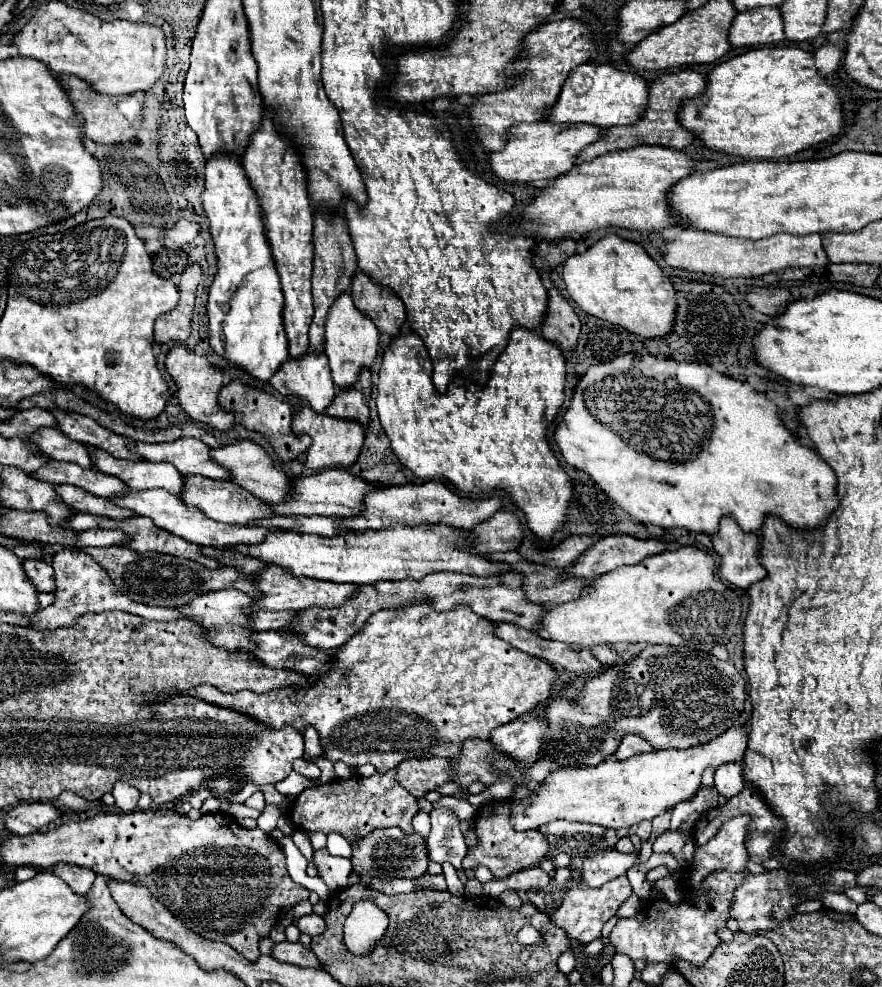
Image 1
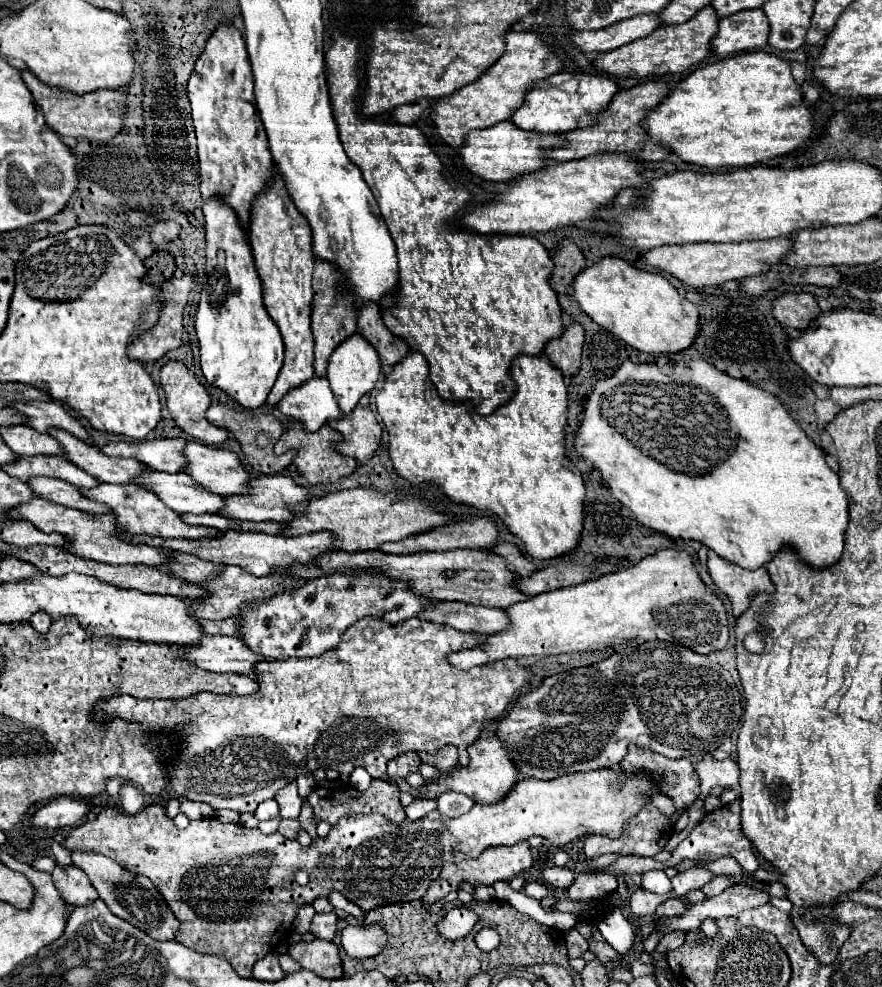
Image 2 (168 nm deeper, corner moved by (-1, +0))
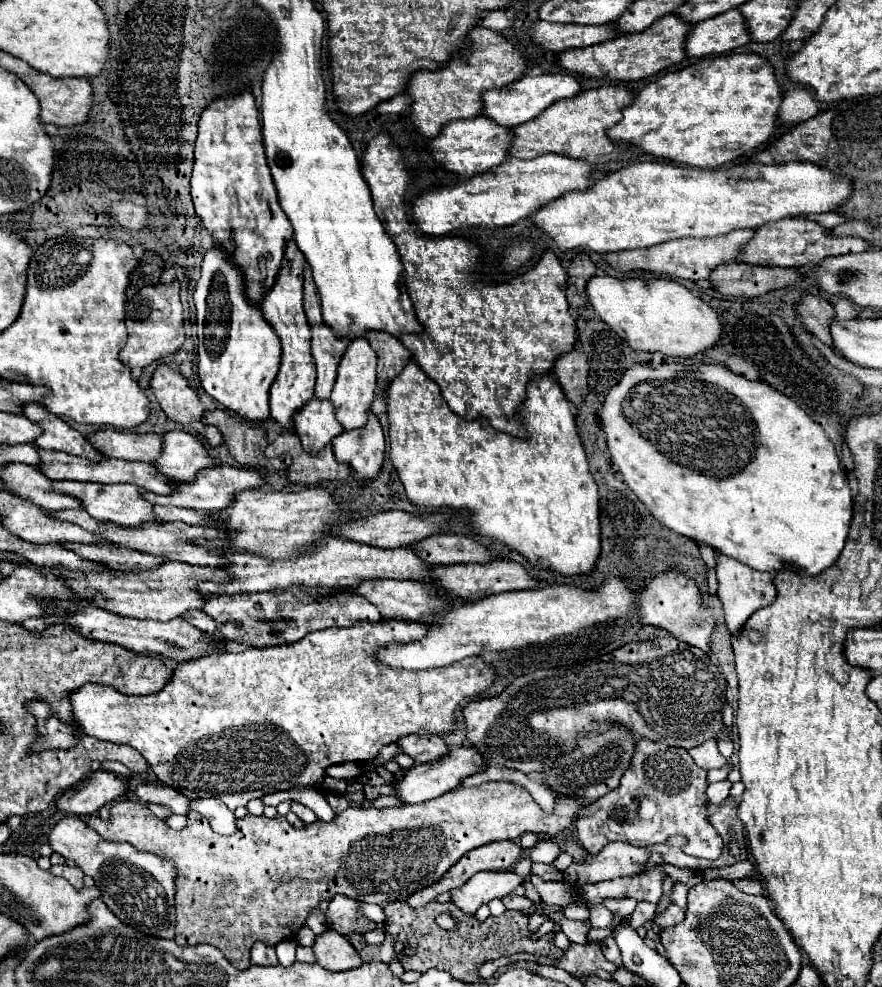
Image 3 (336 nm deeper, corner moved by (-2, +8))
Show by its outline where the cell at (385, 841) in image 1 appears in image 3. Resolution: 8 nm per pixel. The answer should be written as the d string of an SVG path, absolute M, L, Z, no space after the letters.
M484 782L468 788L458 786L434 800L426 800L414 806L396 808L346 808L336 814L332 822L308 824L294 828L284 816L244 816L238 820L238 828L232 836L216 834L208 820L198 812L188 812L188 826L172 830L164 820L154 816L142 802L118 800L110 806L110 820L102 820L98 814L90 816L90 828L100 832L106 840L130 842L138 850L154 852L160 858L172 860L178 868L178 898L176 898L176 938L180 946L212 944L216 946L232 966L238 970L250 968L250 948L254 942L270 946L282 940L294 938L302 926L306 926L308 914L320 906L320 902L332 900L336 894L346 892L418 892L430 884L436 884L446 870L456 864L466 852L500 840L516 840L526 832L556 836L572 824L572 818L580 812L580 802L574 798L558 798L558 806L552 814L546 814L532 796L514 782Z

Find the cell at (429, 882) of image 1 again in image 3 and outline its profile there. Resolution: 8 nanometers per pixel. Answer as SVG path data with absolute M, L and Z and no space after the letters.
M494 842L494 844L486 844L482 848L474 848L474 852L468 852L466 856L462 856L462 860L458 860L458 864L454 864L446 872L446 876L442 876L442 880L438 880L438 884L432 884L430 888L422 888L422 890L414 892L414 896L408 896L406 902L414 908L424 906L424 904L432 902L440 892L462 886L476 872L508 870L516 860L522 858L522 854L524 854L524 850L516 842Z

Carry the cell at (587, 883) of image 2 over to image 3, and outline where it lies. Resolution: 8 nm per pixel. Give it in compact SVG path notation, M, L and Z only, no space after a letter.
M530 874L530 882L538 890L542 902L548 906L568 906L570 900L574 900L576 890L568 882L544 882L536 874Z

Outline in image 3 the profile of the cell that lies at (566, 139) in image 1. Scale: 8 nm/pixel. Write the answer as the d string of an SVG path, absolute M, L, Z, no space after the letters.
M476 116L472 120L452 120L442 126L440 134L430 140L430 152L434 160L448 172L460 176L476 176L486 172L492 166L508 160L508 148L512 144L510 128L502 128L496 122L490 122L484 116Z

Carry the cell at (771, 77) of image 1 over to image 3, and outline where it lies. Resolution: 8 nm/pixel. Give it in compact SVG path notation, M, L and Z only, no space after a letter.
M728 54L728 56L710 56L710 58L702 58L698 60L696 64L690 64L678 72L668 72L660 78L656 78L654 82L646 84L634 98L628 106L622 108L622 120L614 126L614 128L608 128L608 138L612 142L626 142L626 144L634 144L638 148L642 148L646 154L652 154L656 158L666 158L666 160L672 160L672 162L678 162L678 164L686 164L686 166L692 166L692 168L718 168L750 150L758 150L762 148L762 144L768 142L768 138L776 132L778 128L778 106L782 102L782 94L780 94L780 86L776 82L776 76L774 76L774 68L762 58L762 56L756 56L756 54Z

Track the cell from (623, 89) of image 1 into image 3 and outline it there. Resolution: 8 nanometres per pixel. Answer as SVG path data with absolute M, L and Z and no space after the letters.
M540 74L540 76L526 76L518 82L512 82L510 86L504 88L494 88L486 90L482 94L482 106L484 106L484 116L494 120L500 126L512 128L516 124L524 124L528 120L534 120L540 112L544 112L550 104L562 98L572 98L580 92L580 84L574 76L570 74Z

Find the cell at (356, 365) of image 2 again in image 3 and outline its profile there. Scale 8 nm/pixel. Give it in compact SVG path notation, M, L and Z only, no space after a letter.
M360 338L350 342L350 346L346 348L342 362L338 366L338 378L330 396L334 404L336 420L344 426L344 430L356 430L366 426L366 420L374 402L374 390L376 390L376 354L370 348L368 340Z

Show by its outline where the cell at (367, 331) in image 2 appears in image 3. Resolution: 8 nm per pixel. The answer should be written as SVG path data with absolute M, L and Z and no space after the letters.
M368 332L366 340L378 354L378 388L386 390L392 378L406 368L412 354L408 352L408 348L402 346L398 338L386 332Z

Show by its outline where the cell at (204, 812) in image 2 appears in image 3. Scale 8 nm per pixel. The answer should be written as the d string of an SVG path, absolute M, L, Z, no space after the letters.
M142 784L134 790L136 798L143 803L160 804L166 806L174 814L188 814L188 798L168 786Z

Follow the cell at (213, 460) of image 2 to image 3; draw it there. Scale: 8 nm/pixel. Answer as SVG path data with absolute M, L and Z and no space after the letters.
M172 430L162 434L162 452L152 464L168 480L186 482L194 480L202 468L210 468L216 462L206 454L204 444L194 434Z

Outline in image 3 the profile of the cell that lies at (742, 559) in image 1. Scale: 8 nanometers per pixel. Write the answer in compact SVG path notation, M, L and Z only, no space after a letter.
M718 554L718 564L716 564L716 576L718 576L718 598L724 606L724 620L732 636L738 636L744 630L746 620L760 608L770 606L776 598L776 588L772 584L772 578L768 572L758 572L752 570L750 566L728 558L724 554Z

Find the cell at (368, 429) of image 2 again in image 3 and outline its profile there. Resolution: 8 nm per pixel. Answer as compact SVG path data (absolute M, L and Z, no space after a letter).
M370 414L370 420L364 428L342 432L340 436L334 438L332 442L334 454L338 462L346 462L358 482L368 482L374 480L384 462L384 432L374 414Z

